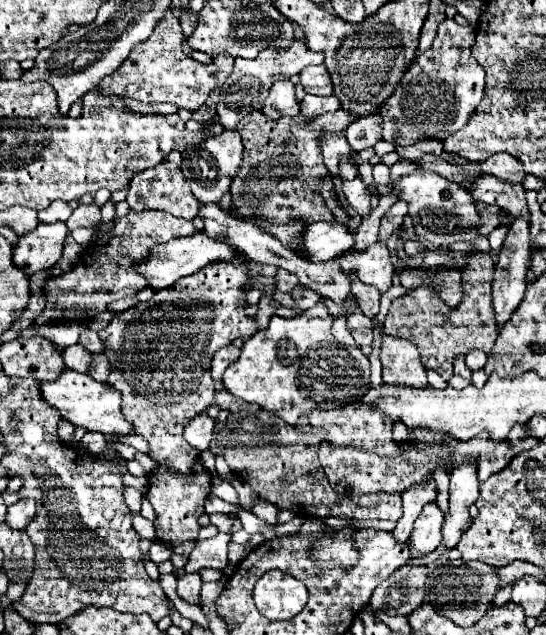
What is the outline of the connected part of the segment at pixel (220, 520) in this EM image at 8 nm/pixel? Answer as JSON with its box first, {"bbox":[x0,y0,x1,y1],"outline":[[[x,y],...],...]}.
{"bbox":[209,513,233,532],"outline":[[[214,513],[209,516],[210,523],[215,525],[220,532],[229,532],[233,521],[229,518],[227,514]]]}

